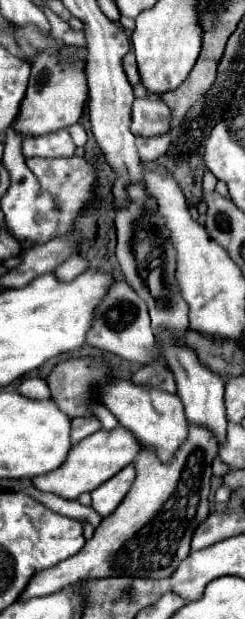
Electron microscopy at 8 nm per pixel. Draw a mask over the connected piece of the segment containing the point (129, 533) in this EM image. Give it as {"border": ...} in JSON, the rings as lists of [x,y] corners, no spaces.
{"border":[[[193,424],[189,428],[189,436],[187,436],[185,444],[177,450],[177,454],[173,456],[173,460],[169,464],[163,464],[151,448],[143,448],[139,452],[137,462],[135,462],[137,478],[135,478],[131,490],[127,492],[127,496],[117,506],[117,510],[101,520],[101,524],[95,528],[93,538],[87,540],[85,546],[75,556],[69,556],[67,560],[55,564],[55,568],[45,568],[43,572],[35,572],[35,578],[31,578],[31,584],[27,584],[27,588],[23,590],[23,596],[19,596],[19,600],[23,602],[29,598],[55,594],[55,592],[63,590],[65,586],[71,586],[81,580],[91,580],[91,578],[107,578],[107,576],[127,574],[127,576],[143,576],[143,578],[163,580],[163,578],[171,576],[177,570],[179,562],[183,558],[187,558],[189,542],[191,542],[195,528],[209,514],[209,500],[207,498],[209,498],[211,462],[217,456],[217,452],[219,452],[219,442],[215,440],[215,436],[207,428],[193,426]]]}

